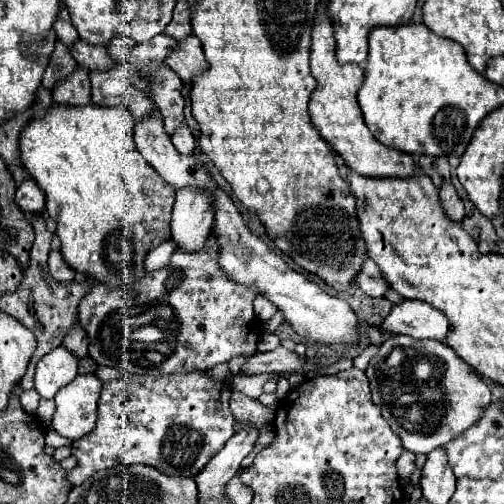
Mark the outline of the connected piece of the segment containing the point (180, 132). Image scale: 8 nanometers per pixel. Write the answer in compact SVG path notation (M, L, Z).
M181 124L181 126L171 134L171 140L173 140L175 148L177 148L181 154L193 154L193 150L195 150L195 140L193 140L191 130L189 130L185 124Z

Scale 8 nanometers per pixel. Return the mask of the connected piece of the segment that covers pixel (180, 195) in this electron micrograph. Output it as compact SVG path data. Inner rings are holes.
M177 192L173 216L171 216L171 238L177 242L177 246L185 252L199 252L207 238L209 228L213 228L213 208L209 208L209 202L201 192Z

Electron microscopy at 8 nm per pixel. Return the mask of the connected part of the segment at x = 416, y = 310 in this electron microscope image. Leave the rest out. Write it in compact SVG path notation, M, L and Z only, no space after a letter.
M403 300L383 320L383 328L395 334L409 334L413 338L445 340L449 332L449 318L419 300Z

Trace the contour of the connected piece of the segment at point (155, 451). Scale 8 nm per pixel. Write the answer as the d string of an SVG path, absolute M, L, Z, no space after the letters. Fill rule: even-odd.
M199 370L189 372L189 374L173 374L173 376L159 376L159 378L155 378L155 376L153 378L149 378L149 376L127 376L123 380L107 382L103 386L103 392L101 392L101 398L99 398L95 430L73 444L73 456L77 458L77 466L69 472L69 484L77 486L83 480L87 480L89 476L93 476L93 472L99 472L99 470L105 470L105 468L111 468L111 466L117 466L117 464L149 464L149 466L153 466L159 472L165 472L169 476L189 476L189 478L195 476L225 446L225 442L235 434L235 420L229 412L229 396L231 396L231 388L229 388L227 382L211 380L211 378L205 376L205 372L199 372Z

